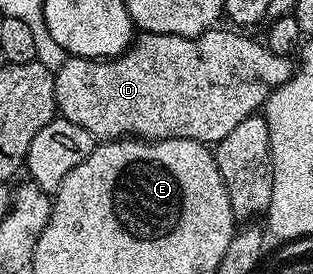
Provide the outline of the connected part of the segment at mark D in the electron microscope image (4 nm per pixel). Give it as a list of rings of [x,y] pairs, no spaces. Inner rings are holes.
[[[211,28],[202,34],[197,34],[195,38],[176,36],[175,34],[147,34],[142,32],[130,43],[130,49],[125,50],[123,54],[119,54],[117,58],[67,57],[65,64],[60,69],[53,71],[54,105],[57,113],[61,117],[72,120],[72,124],[80,124],[80,128],[87,130],[95,140],[141,138],[143,140],[159,142],[160,140],[168,140],[169,138],[187,138],[188,140],[196,140],[197,142],[207,144],[216,144],[220,140],[224,140],[224,136],[228,136],[228,132],[232,132],[232,128],[236,128],[236,124],[240,124],[240,120],[259,113],[265,107],[268,96],[273,90],[280,88],[280,84],[284,84],[294,75],[296,66],[293,61],[290,63],[291,59],[287,55],[272,52],[259,39],[257,42],[256,39],[249,38],[246,35],[249,33],[239,32],[234,28],[229,28],[230,30],[218,29]]]

